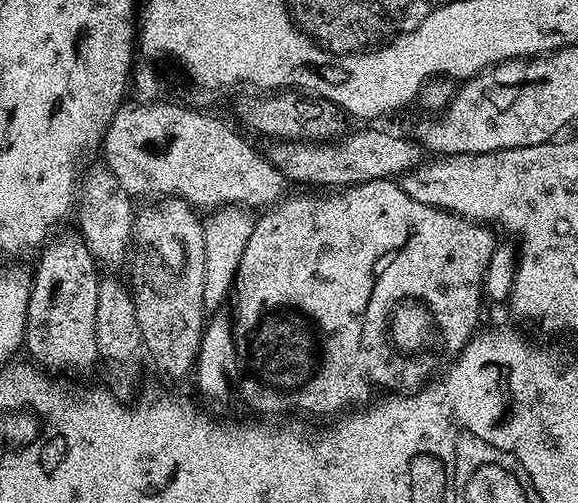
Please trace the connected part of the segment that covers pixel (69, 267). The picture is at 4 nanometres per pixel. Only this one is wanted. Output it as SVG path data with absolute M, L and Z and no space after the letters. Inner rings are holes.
M80 233L61 234L40 251L27 304L24 349L42 371L53 376L81 374L99 362L96 309L99 301L98 263Z

